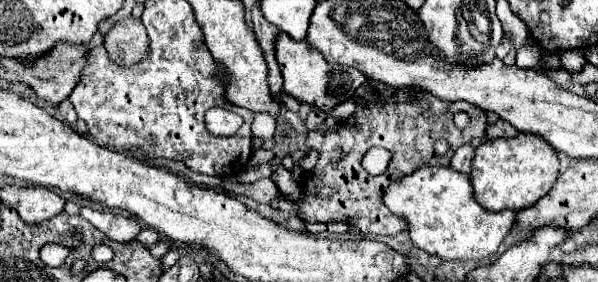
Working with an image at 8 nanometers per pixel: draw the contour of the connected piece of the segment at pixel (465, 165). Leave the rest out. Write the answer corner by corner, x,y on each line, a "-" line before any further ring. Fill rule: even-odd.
465,144
461,146
455,154
453,154
453,160
451,160
451,168
455,168
457,172
463,172
463,174
469,174
471,172
471,160
473,160
473,146
471,144

